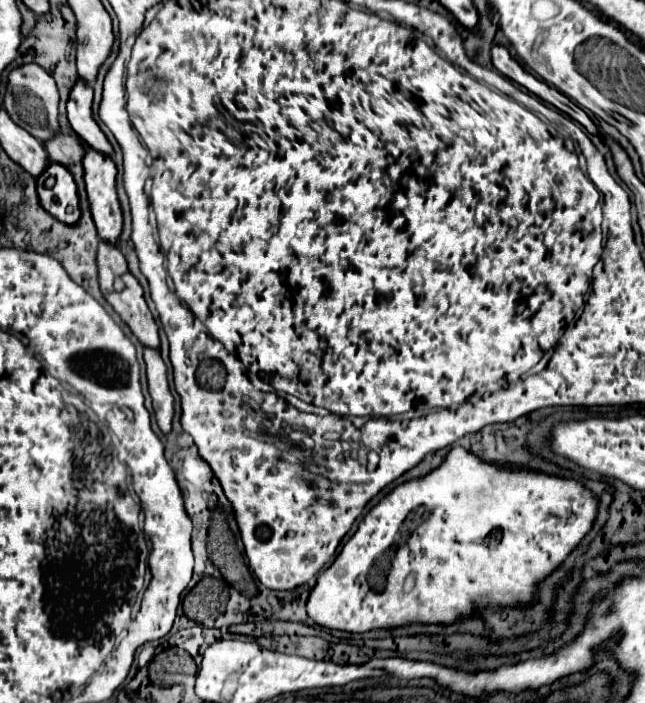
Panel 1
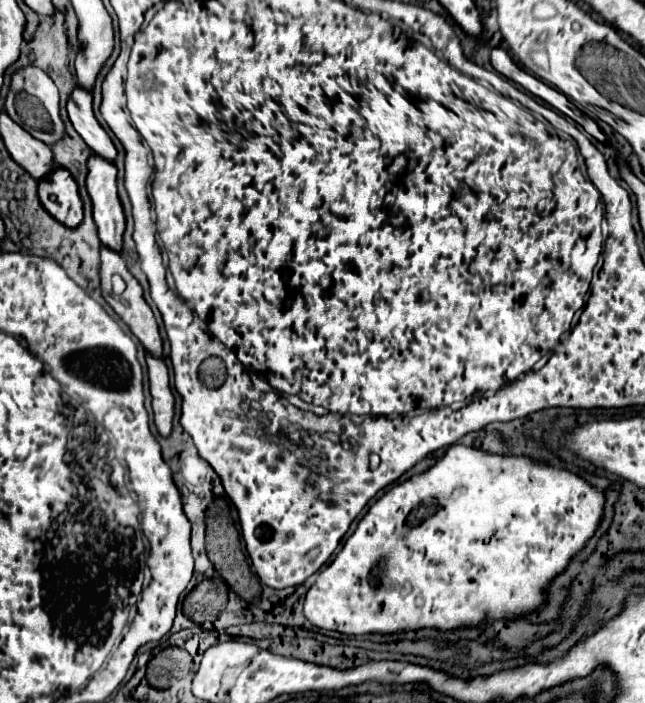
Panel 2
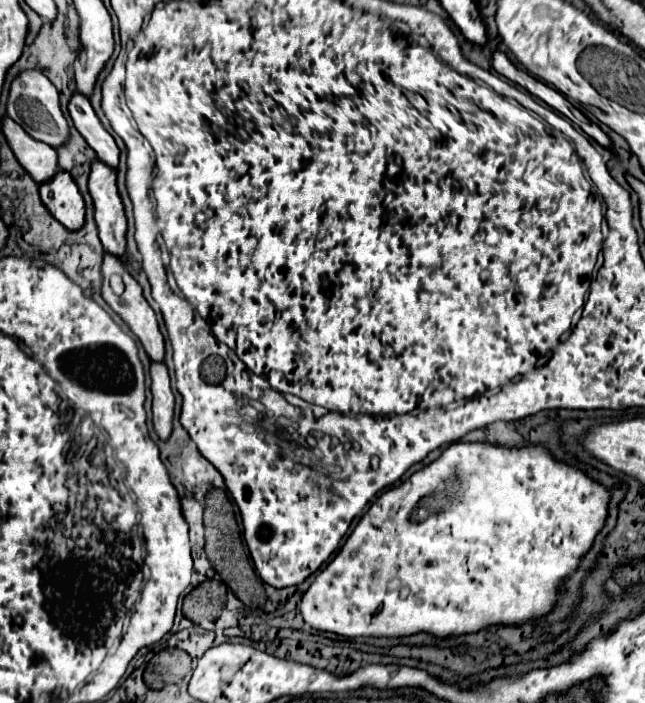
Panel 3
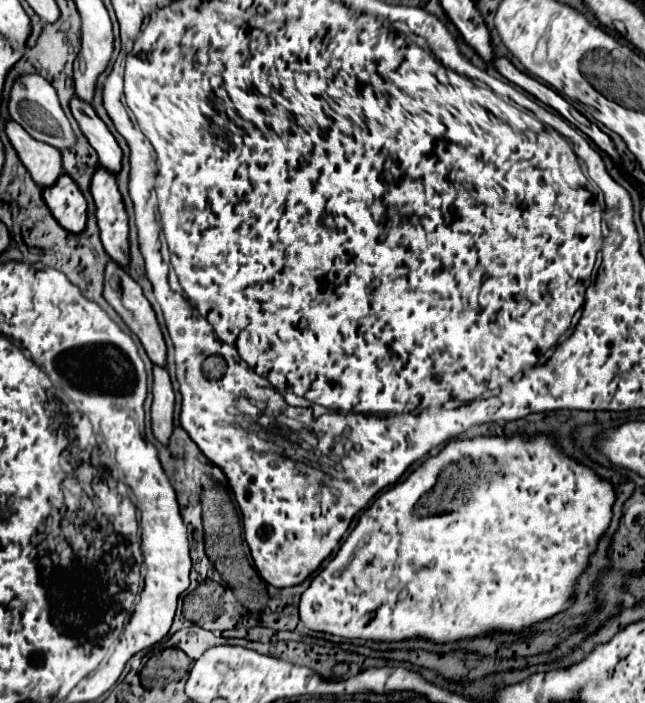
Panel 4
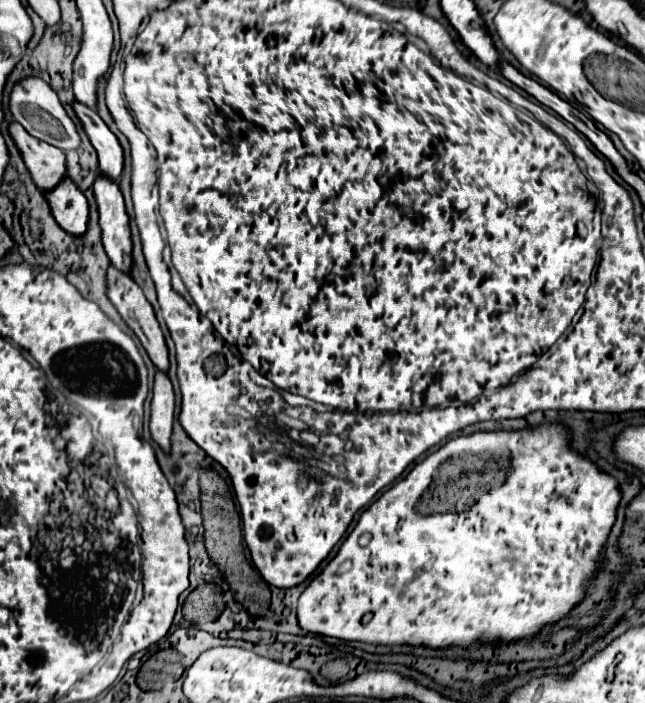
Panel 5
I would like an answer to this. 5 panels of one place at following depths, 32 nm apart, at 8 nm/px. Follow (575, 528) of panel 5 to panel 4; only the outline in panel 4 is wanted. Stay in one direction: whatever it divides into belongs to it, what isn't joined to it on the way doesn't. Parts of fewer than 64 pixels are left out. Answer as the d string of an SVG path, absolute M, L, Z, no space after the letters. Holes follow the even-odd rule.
M518 436L518 438L452 440L448 442L448 446L444 446L444 450L436 458L426 460L406 480L402 480L400 484L380 494L374 500L374 504L360 516L356 528L340 546L338 554L326 564L326 568L312 580L310 588L302 594L300 606L298 606L300 620L310 630L320 630L318 626L322 626L320 632L328 632L348 641L365 639L396 642L396 640L406 640L412 636L424 636L434 642L452 642L452 640L462 640L462 638L478 636L482 632L492 632L492 630L522 632L524 628L536 622L542 622L568 606L574 580L584 570L588 556L596 548L598 538L604 534L604 530L610 524L614 500L616 496L614 496L612 484L600 480L590 468L578 466L576 462L560 454L550 438L538 436L538 438L526 440ZM369 612L372 612L372 620L367 616Z

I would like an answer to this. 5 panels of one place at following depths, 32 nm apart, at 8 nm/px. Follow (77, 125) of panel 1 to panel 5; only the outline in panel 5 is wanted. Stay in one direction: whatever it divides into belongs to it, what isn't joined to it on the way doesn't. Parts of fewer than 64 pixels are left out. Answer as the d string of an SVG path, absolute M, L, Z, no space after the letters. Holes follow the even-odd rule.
M74 102L72 104L78 120L82 122L84 132L88 134L92 146L98 152L98 160L100 160L100 172L108 174L108 178L118 180L120 172L122 172L122 148L118 144L118 138L110 132L110 128L102 122L102 118L88 106Z

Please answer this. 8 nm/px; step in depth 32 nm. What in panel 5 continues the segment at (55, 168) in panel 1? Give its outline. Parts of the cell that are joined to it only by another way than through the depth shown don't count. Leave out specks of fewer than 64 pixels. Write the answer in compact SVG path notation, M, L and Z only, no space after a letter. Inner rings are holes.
M62 178L62 182L44 196L52 208L52 216L66 232L74 236L82 236L86 232L88 202L70 178Z

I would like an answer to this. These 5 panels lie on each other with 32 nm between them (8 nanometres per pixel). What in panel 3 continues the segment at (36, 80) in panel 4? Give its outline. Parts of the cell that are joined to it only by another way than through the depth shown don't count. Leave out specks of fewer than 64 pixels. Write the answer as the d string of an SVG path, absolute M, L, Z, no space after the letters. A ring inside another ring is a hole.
M24 70L14 78L6 110L14 122L18 122L26 132L30 132L30 136L34 136L40 142L46 142L48 146L56 148L68 140L68 124L60 110L58 90L40 70Z

